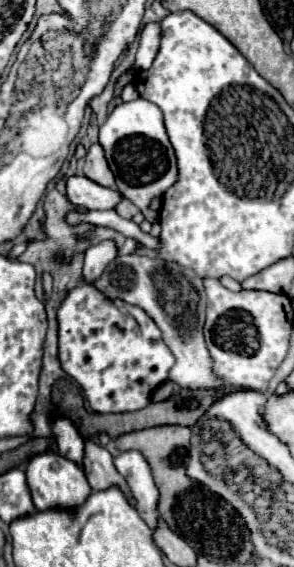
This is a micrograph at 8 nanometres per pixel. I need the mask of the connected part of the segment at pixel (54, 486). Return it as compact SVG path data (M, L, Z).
M47 450L43 454L35 454L27 460L25 466L27 474L27 486L31 490L31 498L37 510L49 510L49 508L75 508L81 506L89 494L91 486L87 486L87 478L79 464L63 458L57 450Z

